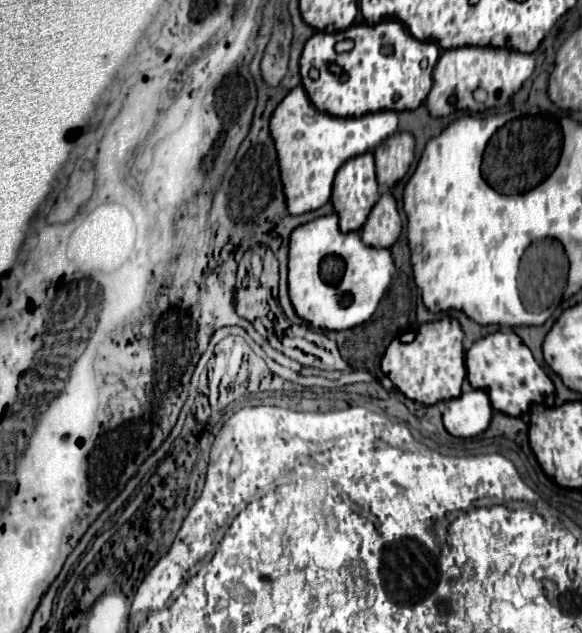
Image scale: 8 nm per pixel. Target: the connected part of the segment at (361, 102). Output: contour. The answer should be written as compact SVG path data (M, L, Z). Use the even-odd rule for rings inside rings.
M392 19L378 25L352 25L338 33L314 33L302 51L300 75L310 101L334 117L360 117L382 109L412 111L432 87L432 69L438 57L440 49L436 43L414 39L400 21ZM342 39L352 39L354 49L336 53L334 43ZM332 65L338 67L336 73L330 71ZM314 71L318 71L318 79Z

